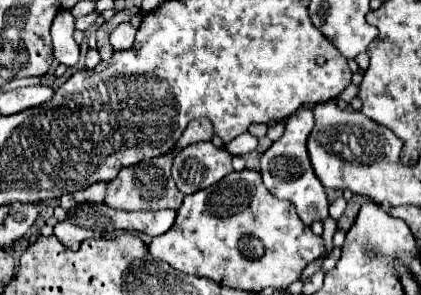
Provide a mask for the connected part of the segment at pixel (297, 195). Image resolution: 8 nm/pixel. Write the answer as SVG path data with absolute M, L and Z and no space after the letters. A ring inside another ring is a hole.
M302 108L300 112L294 112L286 120L284 134L260 158L260 166L262 166L260 172L266 188L274 192L278 198L290 200L298 216L304 220L304 224L312 224L314 220L324 220L328 216L328 198L326 198L324 186L318 180L318 176L314 176L314 168L306 152L306 140L312 128L314 128L314 114L310 108Z

